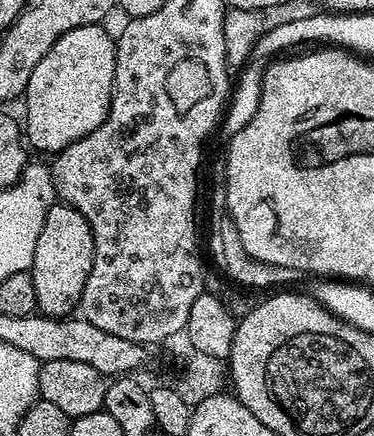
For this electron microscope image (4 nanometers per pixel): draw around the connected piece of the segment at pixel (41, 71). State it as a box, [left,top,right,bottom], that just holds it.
[25,25,115,155]

